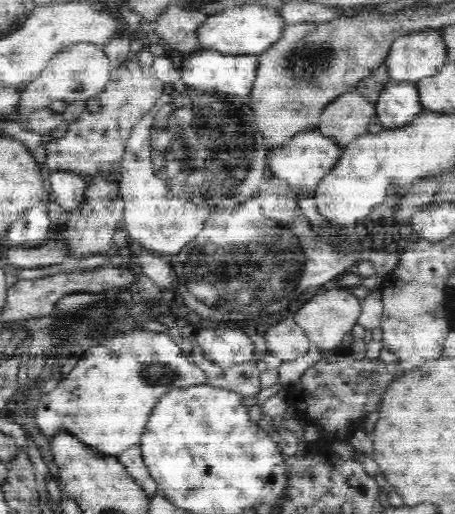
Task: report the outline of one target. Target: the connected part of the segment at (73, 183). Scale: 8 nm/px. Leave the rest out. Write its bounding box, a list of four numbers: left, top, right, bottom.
[47,172,88,211]

